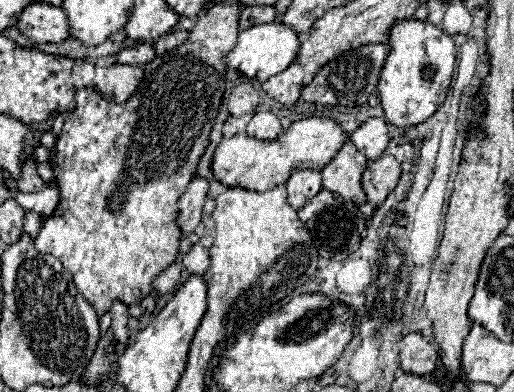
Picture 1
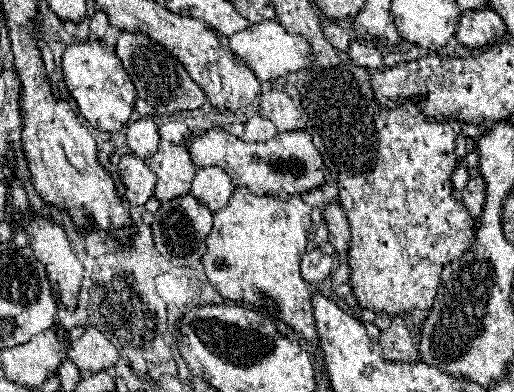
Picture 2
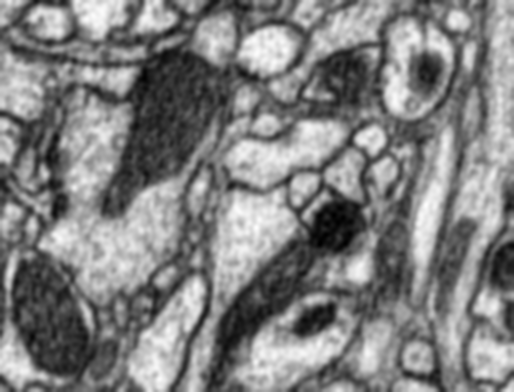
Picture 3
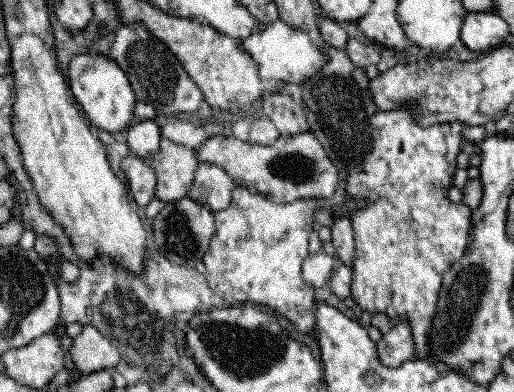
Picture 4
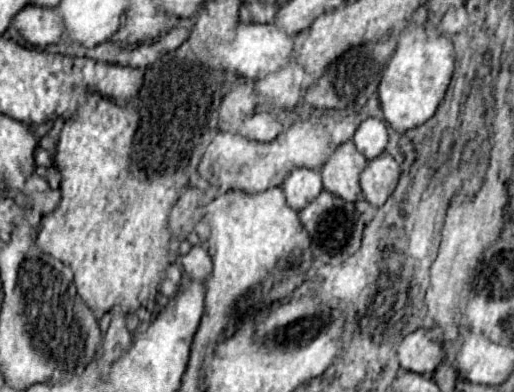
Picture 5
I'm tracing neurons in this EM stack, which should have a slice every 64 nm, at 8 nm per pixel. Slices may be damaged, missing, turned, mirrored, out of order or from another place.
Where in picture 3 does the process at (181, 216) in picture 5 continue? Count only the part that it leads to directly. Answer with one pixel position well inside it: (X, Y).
(195, 200)

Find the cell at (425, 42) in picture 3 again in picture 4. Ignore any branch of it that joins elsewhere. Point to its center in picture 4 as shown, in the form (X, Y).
(104, 91)

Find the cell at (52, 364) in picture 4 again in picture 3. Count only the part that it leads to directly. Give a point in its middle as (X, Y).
(490, 359)

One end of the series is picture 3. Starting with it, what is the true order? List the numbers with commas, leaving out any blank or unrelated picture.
3, 1, 5, 2, 4

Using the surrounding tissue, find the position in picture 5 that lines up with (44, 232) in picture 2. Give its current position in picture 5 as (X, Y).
(469, 232)

